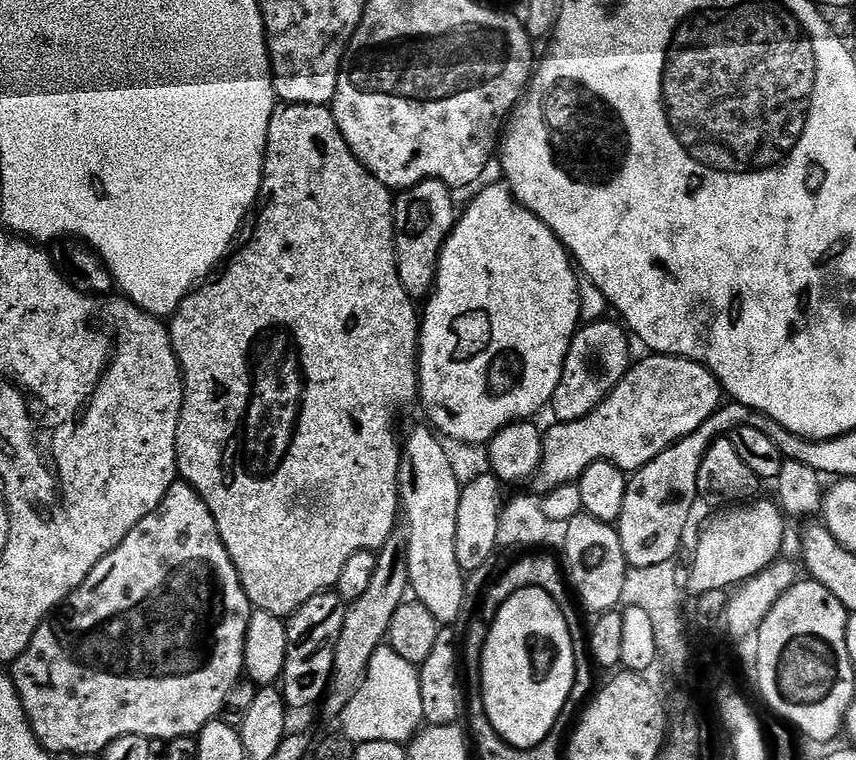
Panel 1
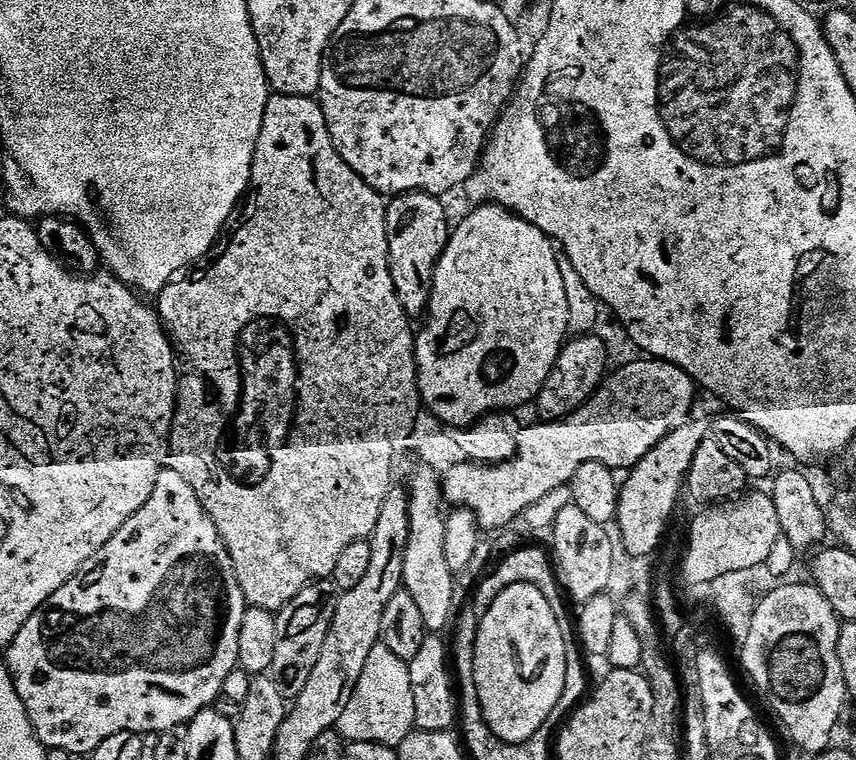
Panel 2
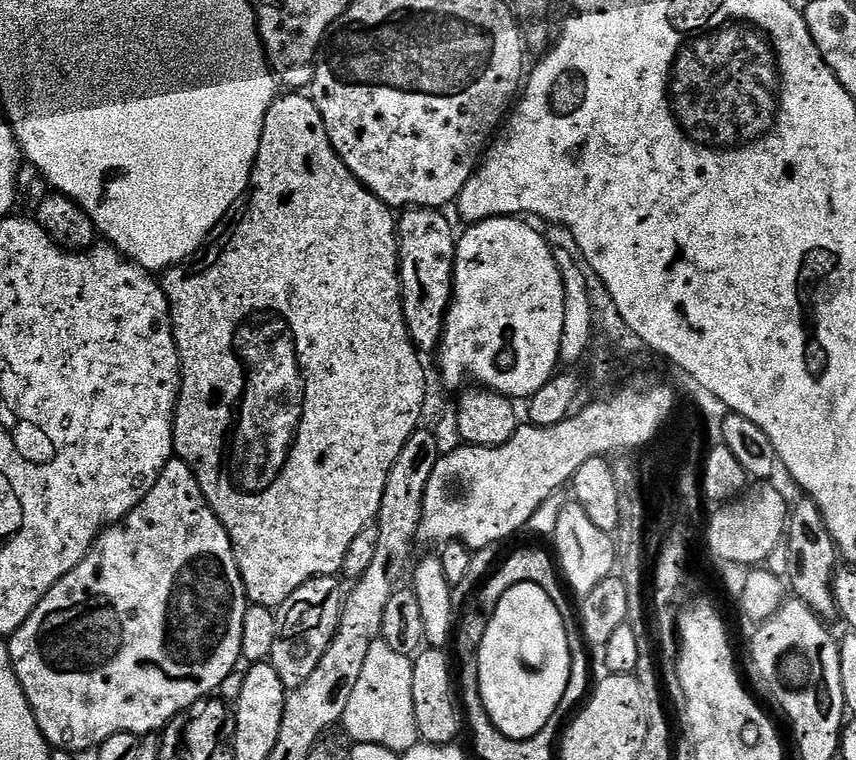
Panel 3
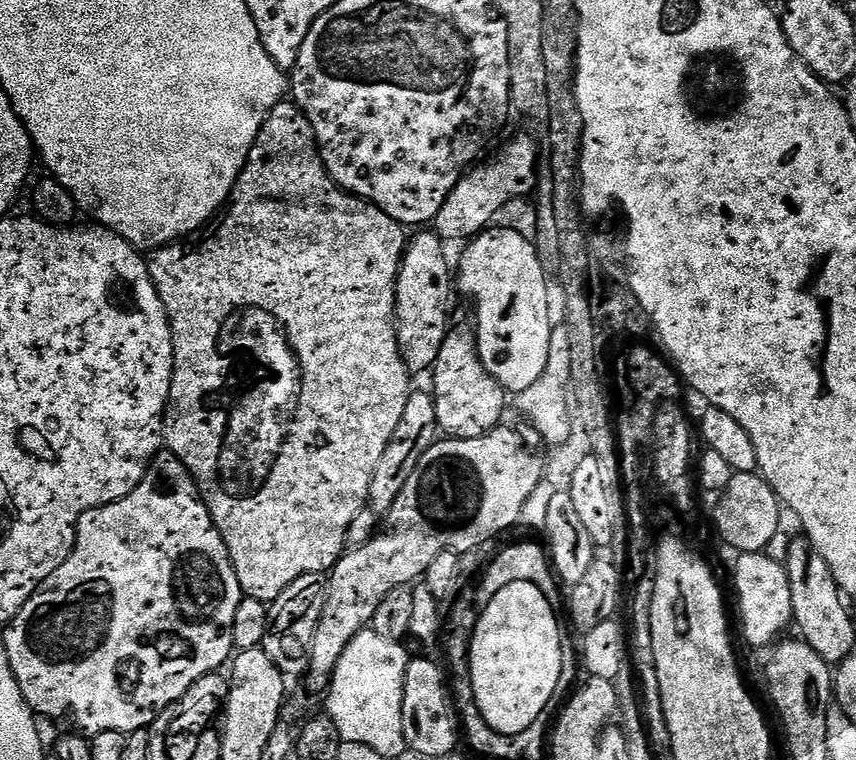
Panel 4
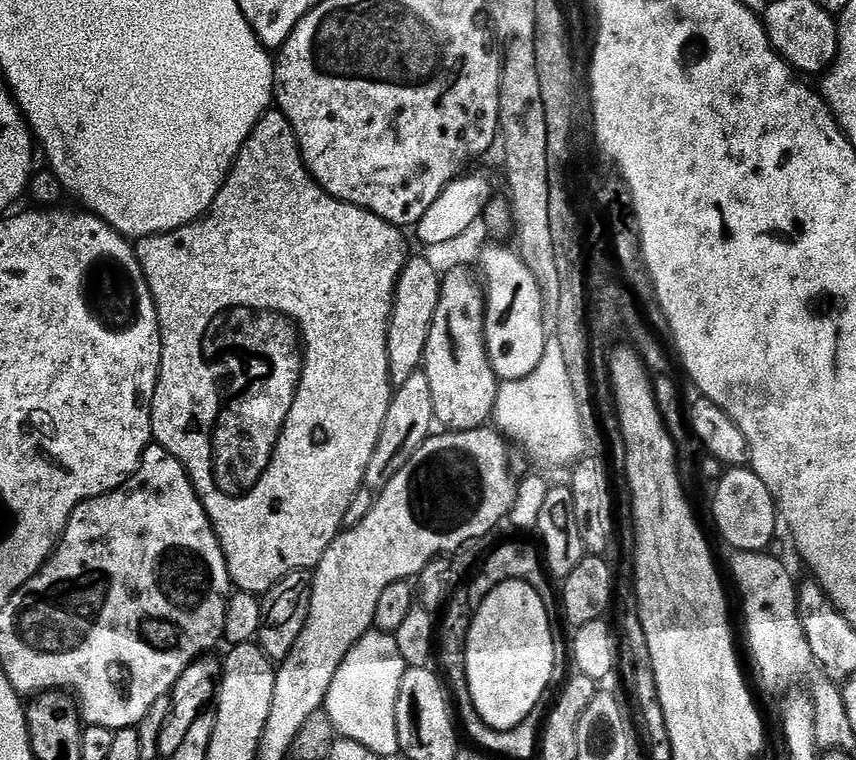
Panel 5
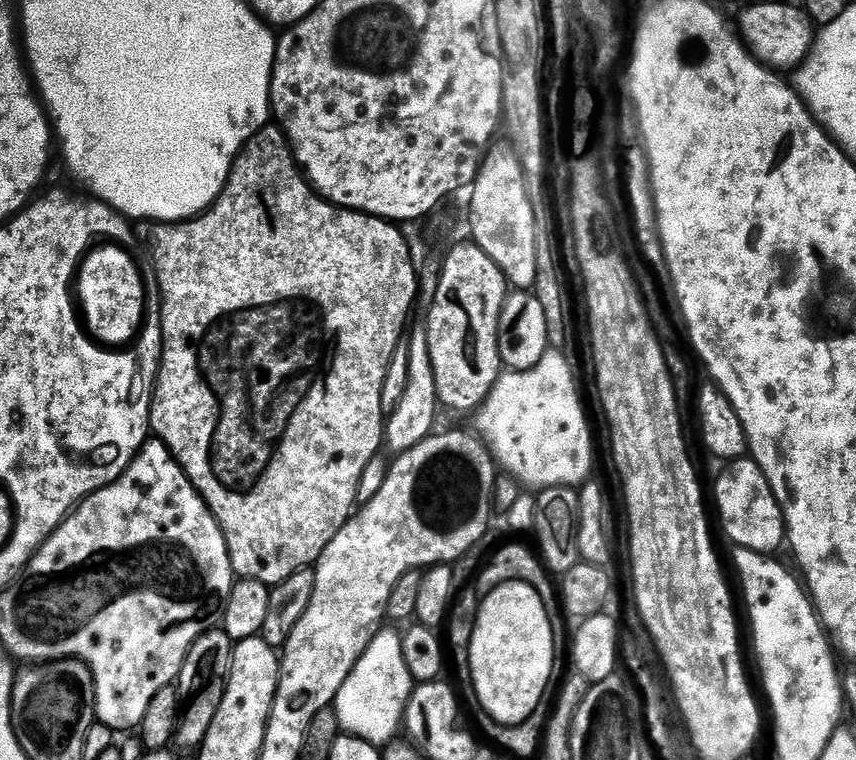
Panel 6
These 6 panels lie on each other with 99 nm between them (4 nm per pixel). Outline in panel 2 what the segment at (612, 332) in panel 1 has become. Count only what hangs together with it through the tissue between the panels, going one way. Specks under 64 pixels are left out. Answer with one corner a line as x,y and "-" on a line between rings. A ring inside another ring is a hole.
580,334
575,338
565,343
556,365
552,367
552,373
544,383
544,388
534,401
535,407
540,407
540,412
544,415
541,417
545,421
566,420
575,414
587,400
600,391
609,375
608,348
600,334

